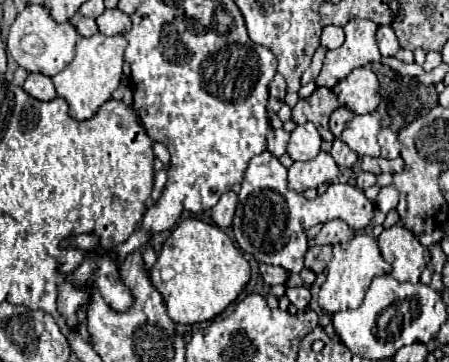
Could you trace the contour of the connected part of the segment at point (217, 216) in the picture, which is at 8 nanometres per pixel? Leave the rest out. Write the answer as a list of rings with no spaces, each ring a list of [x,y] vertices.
[[[227,191],[221,195],[219,203],[213,207],[213,221],[217,223],[217,227],[227,229],[233,221],[235,215],[235,205],[237,205],[237,193],[235,191]]]

